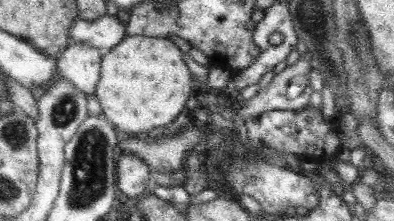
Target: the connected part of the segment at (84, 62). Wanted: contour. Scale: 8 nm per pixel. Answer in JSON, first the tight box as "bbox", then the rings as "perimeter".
{"bbox":[59,42,104,95],"perimeter":[[[70,42],[59,56],[60,75],[73,80],[87,95],[96,94],[104,71],[101,52],[94,45]]]}

